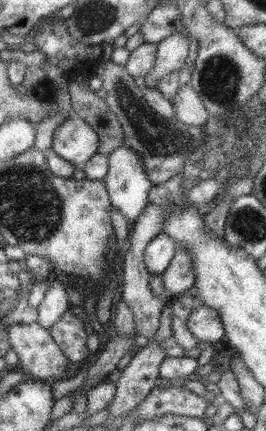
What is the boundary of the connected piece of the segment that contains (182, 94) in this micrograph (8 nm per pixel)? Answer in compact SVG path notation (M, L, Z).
M189 83L181 85L175 93L175 97L169 97L169 95L164 97L173 104L177 123L201 127L207 121L208 113L203 107L199 95L193 91Z

